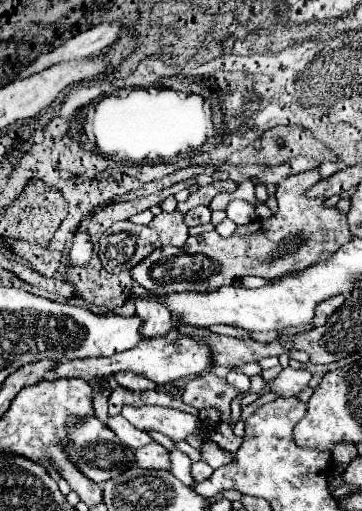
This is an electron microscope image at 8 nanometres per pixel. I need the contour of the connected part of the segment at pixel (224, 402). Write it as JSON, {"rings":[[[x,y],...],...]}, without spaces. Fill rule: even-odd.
{"rings":[[[206,372],[202,376],[192,378],[184,392],[182,392],[182,400],[194,408],[206,408],[206,406],[214,406],[220,408],[222,412],[222,420],[230,422],[230,402],[238,392],[228,386],[228,382],[220,376],[216,376],[214,372]]]}

